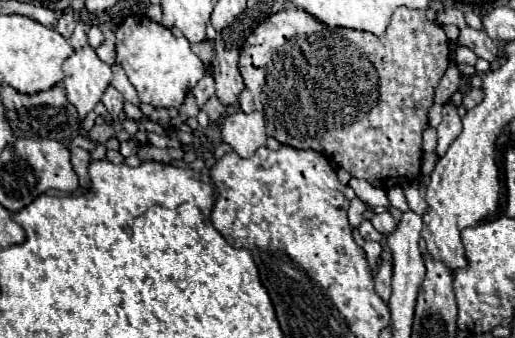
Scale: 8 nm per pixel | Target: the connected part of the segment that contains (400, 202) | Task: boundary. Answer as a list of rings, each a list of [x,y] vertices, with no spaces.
[[[391,187],[391,189],[387,191],[387,197],[389,197],[391,205],[393,205],[393,207],[397,207],[399,211],[407,211],[407,209],[409,209],[407,199],[405,199],[405,195],[403,195],[403,189],[401,189],[401,187]]]

